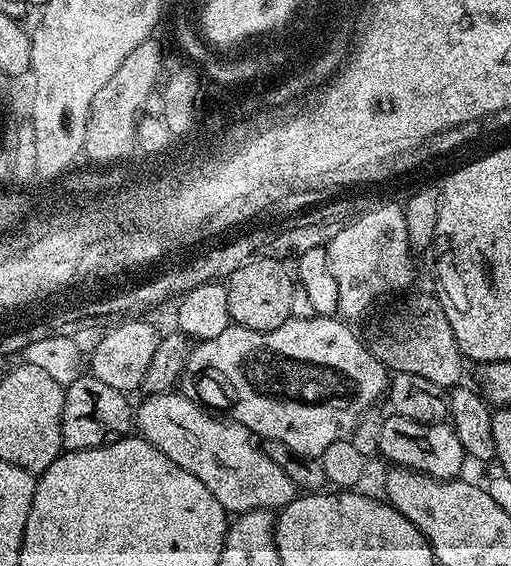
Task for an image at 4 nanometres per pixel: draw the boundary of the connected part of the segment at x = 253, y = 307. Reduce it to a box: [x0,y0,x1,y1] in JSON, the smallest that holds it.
[226,258,294,332]

